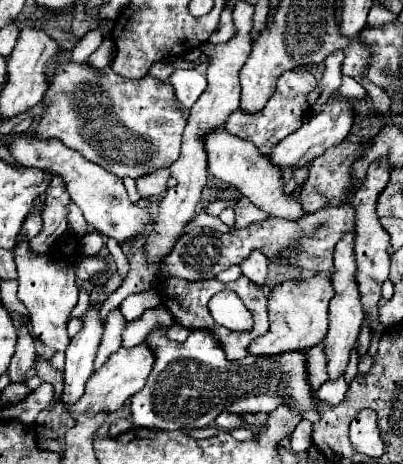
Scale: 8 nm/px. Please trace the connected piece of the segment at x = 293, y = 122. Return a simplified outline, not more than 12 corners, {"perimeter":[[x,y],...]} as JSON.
{"perimeter":[[278,78],[254,114],[238,108],[225,129],[268,154],[304,124],[316,78]]}

